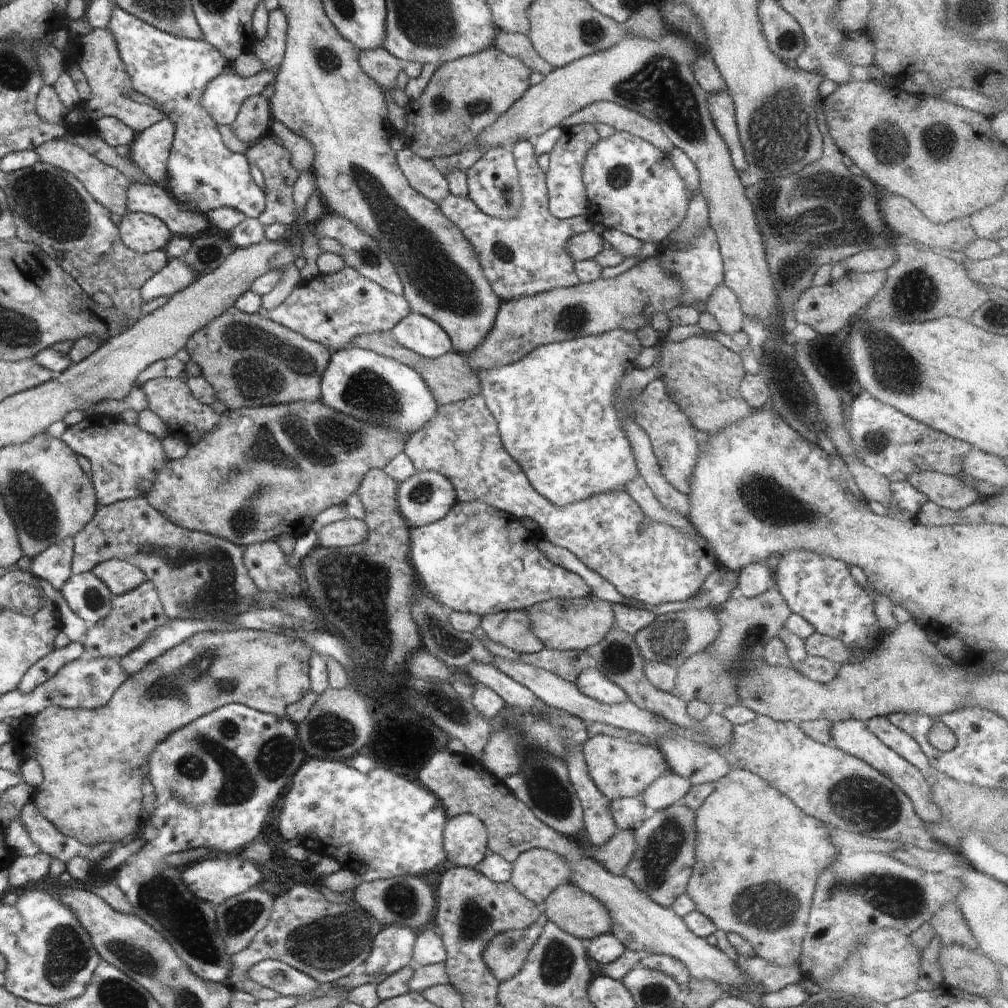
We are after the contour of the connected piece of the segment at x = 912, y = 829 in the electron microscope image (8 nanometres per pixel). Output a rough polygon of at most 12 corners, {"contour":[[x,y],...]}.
{"contour":[[757,715],[717,748],[818,822],[950,852],[882,772]]}

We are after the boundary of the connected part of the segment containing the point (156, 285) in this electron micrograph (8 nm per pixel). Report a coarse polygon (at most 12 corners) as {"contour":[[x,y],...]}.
{"contour":[[178,258],[141,289],[145,302],[175,296],[199,276]]}

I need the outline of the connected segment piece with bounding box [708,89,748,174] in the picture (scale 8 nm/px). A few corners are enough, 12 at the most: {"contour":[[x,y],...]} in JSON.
{"contour":[[730,92],[708,94],[714,126],[737,173],[747,172]]}

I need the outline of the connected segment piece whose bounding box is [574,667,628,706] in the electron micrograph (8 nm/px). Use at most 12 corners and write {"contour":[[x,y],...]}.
{"contour":[[595,667],[574,684],[584,696],[612,706],[628,700],[626,692]]}

